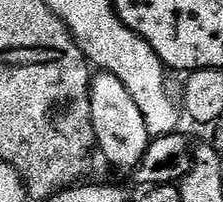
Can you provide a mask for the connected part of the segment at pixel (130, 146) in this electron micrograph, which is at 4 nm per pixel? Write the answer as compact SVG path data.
M104 71L98 72L92 78L89 98L91 123L95 127L100 156L102 153L117 169L136 169L151 140L139 103L135 103L131 91L127 91L127 87L118 77Z

